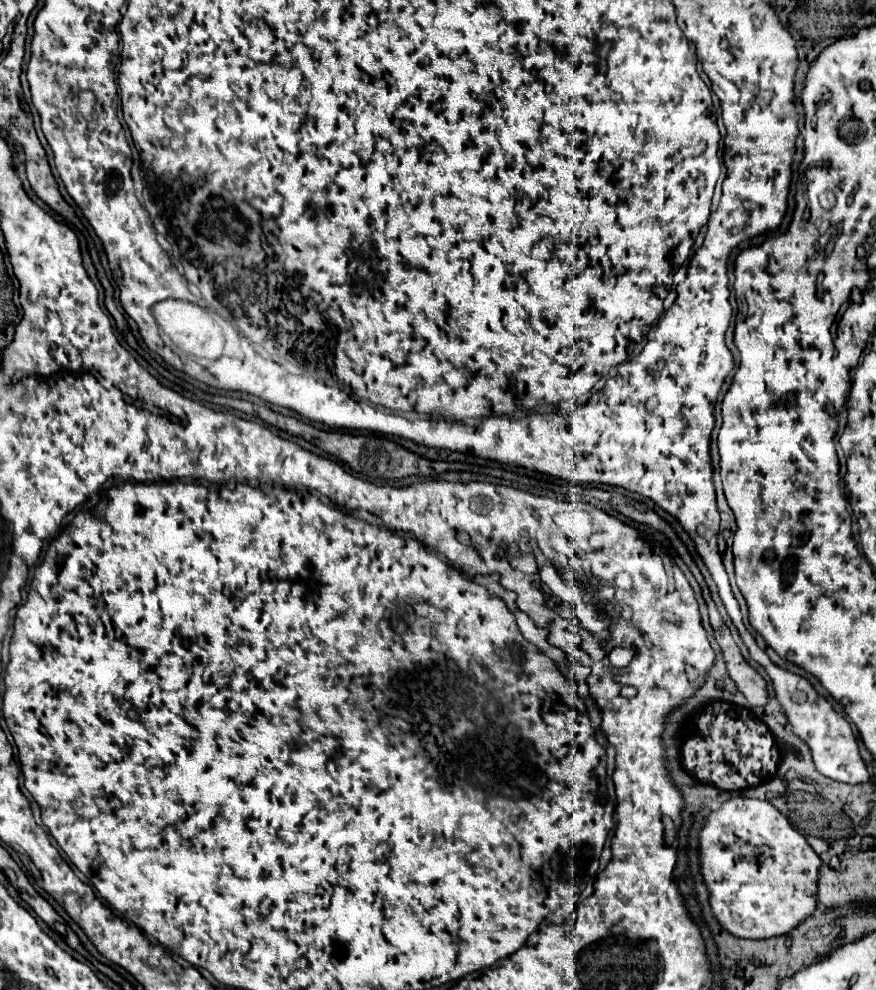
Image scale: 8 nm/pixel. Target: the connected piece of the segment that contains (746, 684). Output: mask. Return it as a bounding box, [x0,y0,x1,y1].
[702,582,766,706]

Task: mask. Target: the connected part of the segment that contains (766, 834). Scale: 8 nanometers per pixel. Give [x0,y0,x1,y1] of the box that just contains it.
[700,796,820,938]

